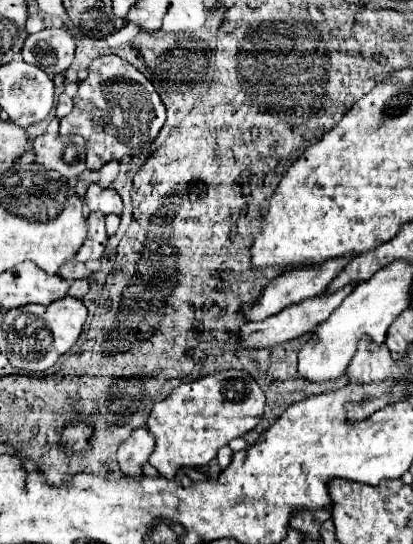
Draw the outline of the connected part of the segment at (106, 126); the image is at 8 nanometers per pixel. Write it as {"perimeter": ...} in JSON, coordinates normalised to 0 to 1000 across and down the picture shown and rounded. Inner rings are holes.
{"perimeter":[[[278,101],[230,108],[215,119],[215,138],[249,138],[249,145],[259,145],[249,149],[254,153],[249,164],[312,164],[312,211],[274,211],[269,219],[225,215],[220,226],[186,230],[186,237],[211,252],[211,307],[245,311],[259,296],[274,296],[274,292],[288,296],[303,285],[322,289],[361,274],[366,259],[380,252],[385,237],[400,226],[400,193],[380,175],[375,160],[366,156],[366,149],[346,134],[337,134],[317,116]]]}

